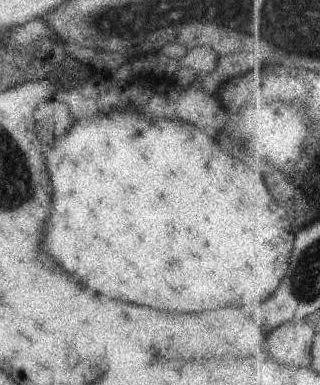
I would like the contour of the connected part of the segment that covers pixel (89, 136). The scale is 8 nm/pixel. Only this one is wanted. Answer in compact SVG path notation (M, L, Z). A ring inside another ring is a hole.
M112 111L108 115L96 115L90 119L73 120L74 125L64 133L64 137L56 139L54 143L50 141L50 151L46 151L46 169L48 177L52 183L52 215L48 219L48 225L44 229L44 251L70 275L76 279L82 279L82 283L112 299L136 303L136 305L148 305L154 309L164 309L164 311L180 311L180 313L200 313L200 311L210 311L210 309L222 309L222 307L238 307L238 305L254 305L254 303L264 303L264 299L280 287L284 275L288 273L290 259L295 247L294 239L296 231L292 227L290 215L284 207L280 207L272 193L266 187L264 173L254 173L254 169L248 169L240 161L232 161L220 147L208 139L204 133L194 129L192 125L186 125L182 121L168 121L168 119L158 119L158 121L146 121L138 117L132 111Z

